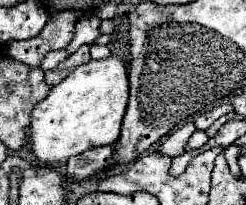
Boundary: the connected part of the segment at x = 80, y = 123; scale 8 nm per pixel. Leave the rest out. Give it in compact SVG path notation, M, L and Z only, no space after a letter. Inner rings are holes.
M110 54L104 60L90 60L72 70L58 86L54 86L42 102L32 110L30 148L40 164L64 162L70 156L90 148L114 144L120 136L120 124L128 104L128 68L126 62Z

